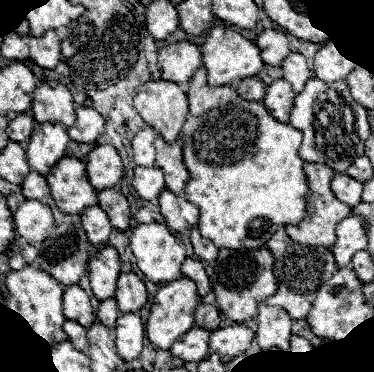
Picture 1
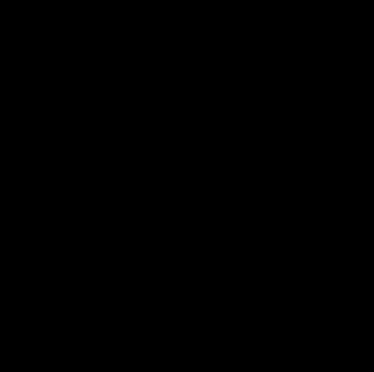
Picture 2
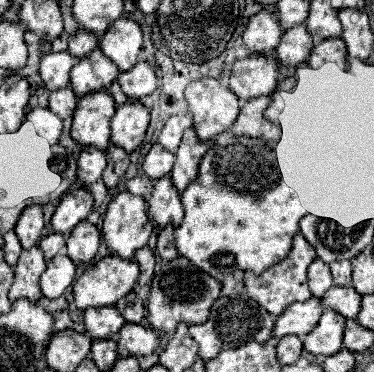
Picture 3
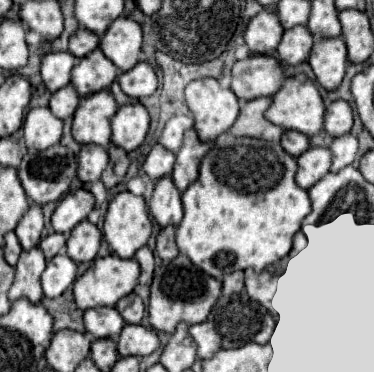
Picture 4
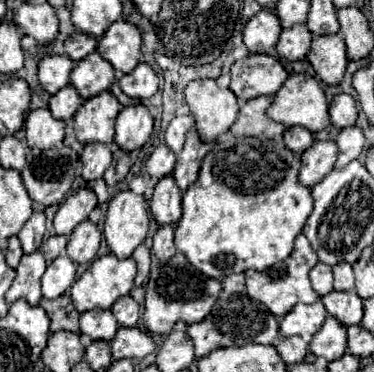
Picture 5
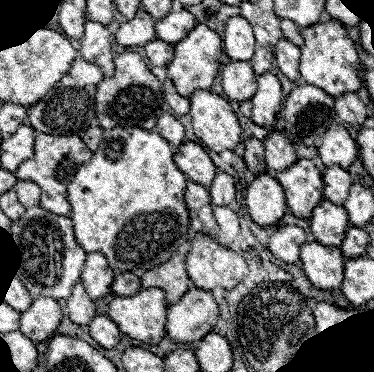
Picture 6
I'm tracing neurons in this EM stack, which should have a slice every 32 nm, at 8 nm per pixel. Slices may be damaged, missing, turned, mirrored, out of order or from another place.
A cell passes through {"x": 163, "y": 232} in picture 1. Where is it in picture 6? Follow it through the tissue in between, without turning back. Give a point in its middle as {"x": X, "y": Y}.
{"x": 213, "y": 121}

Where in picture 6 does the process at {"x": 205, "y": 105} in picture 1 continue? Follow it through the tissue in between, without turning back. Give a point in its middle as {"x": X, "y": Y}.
{"x": 170, "y": 276}

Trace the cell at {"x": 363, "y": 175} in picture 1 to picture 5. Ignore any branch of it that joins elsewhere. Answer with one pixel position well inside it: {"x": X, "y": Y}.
{"x": 344, "y": 277}

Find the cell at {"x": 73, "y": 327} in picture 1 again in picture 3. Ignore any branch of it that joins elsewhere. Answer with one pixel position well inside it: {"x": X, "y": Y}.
{"x": 12, "y": 247}

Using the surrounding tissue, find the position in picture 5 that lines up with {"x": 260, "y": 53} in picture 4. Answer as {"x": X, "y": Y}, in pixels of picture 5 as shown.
{"x": 258, "y": 52}

